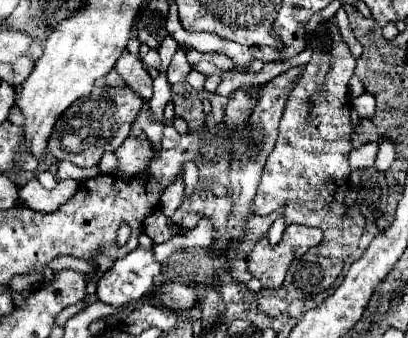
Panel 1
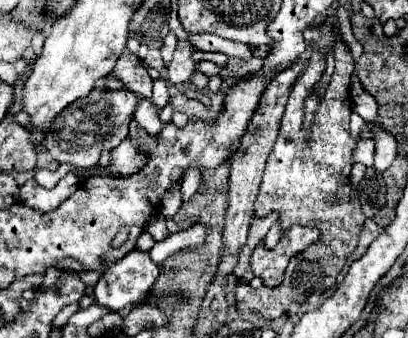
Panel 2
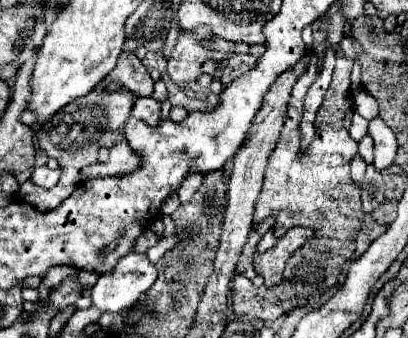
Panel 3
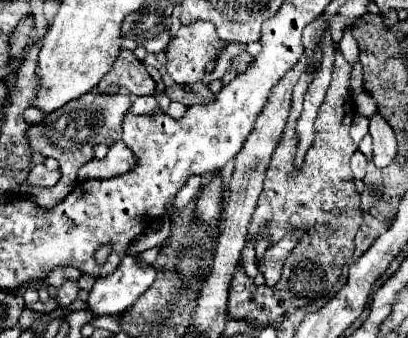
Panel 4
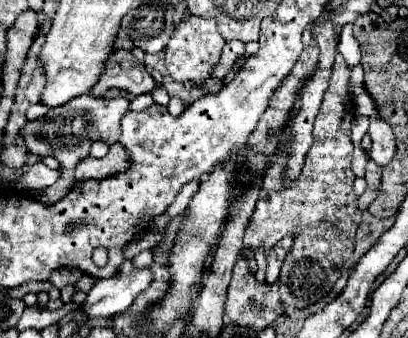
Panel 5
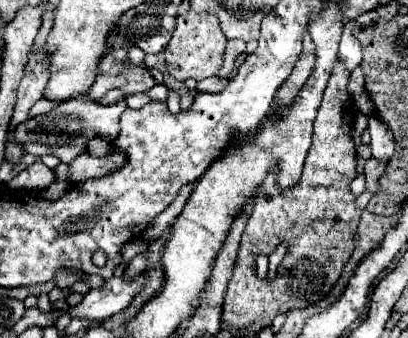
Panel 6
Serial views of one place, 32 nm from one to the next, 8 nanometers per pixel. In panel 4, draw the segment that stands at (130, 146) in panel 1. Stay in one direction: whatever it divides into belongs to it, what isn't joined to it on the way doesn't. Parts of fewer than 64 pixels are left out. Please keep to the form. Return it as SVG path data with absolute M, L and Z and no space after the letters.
M116 142L114 146L110 146L110 152L106 158L102 160L92 158L90 162L82 164L78 170L78 180L82 182L88 178L110 178L120 172L128 172L132 164L134 164L132 152L128 152L128 148L122 142Z

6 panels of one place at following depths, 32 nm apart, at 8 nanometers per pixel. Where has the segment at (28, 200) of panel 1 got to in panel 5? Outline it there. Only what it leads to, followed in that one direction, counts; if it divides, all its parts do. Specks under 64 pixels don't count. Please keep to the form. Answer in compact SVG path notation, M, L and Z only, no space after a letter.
M82 94L78 98L72 98L64 106L52 108L52 118L42 116L38 120L28 120L26 126L20 130L22 140L26 142L26 148L30 154L38 156L54 156L58 158L62 166L60 178L50 187L42 190L32 190L34 198L44 200L46 204L58 202L66 192L74 186L74 166L80 158L90 154L90 144L96 140L102 140L106 144L114 144L120 138L120 118L128 110L128 96L118 96L114 100L94 98L90 94Z

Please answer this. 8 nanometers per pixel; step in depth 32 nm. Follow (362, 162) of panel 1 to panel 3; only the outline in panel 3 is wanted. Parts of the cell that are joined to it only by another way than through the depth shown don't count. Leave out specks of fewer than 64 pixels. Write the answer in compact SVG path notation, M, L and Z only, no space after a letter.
M364 136L362 140L360 140L360 144L358 144L358 154L370 164L370 162L373 162L374 158L374 142L373 139L370 138L370 136Z

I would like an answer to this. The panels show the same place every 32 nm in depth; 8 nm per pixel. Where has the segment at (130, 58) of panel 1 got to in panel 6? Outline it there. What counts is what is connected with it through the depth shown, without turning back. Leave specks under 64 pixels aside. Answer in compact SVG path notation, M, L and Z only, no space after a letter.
M114 48L100 60L96 80L88 88L86 96L90 100L100 100L112 88L118 88L124 94L146 92L154 84L156 80L152 78L146 66L130 64L126 60L126 48Z

